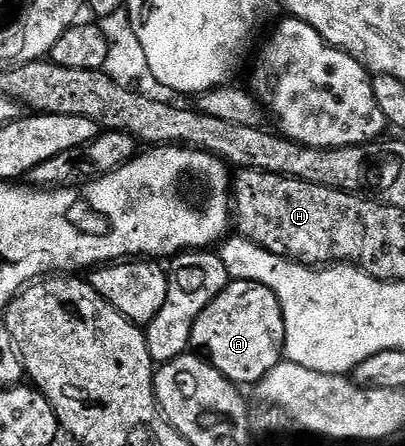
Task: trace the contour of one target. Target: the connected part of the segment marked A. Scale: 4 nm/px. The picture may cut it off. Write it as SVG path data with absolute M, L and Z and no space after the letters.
M233 280L198 314L193 324L191 347L197 353L203 354L208 363L233 384L256 386L267 372L282 360L283 334L283 314L280 313L280 304L275 294L266 286L255 284L254 281Z

